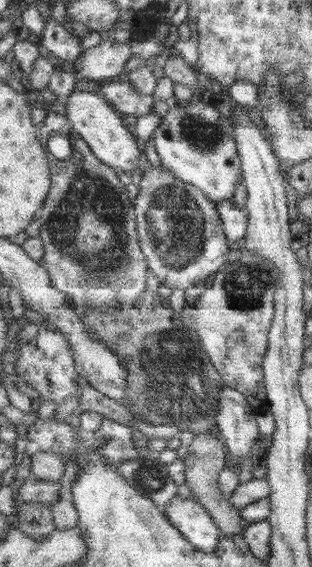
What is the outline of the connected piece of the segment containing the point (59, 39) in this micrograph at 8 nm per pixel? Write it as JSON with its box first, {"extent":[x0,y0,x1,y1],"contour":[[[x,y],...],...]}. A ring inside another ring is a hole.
{"extent":[40,16,85,62],"contour":[[[50,16],[40,38],[41,44],[55,57],[61,58],[63,61],[75,62],[85,50],[81,47],[81,38],[67,32],[62,25],[56,24]]]}

